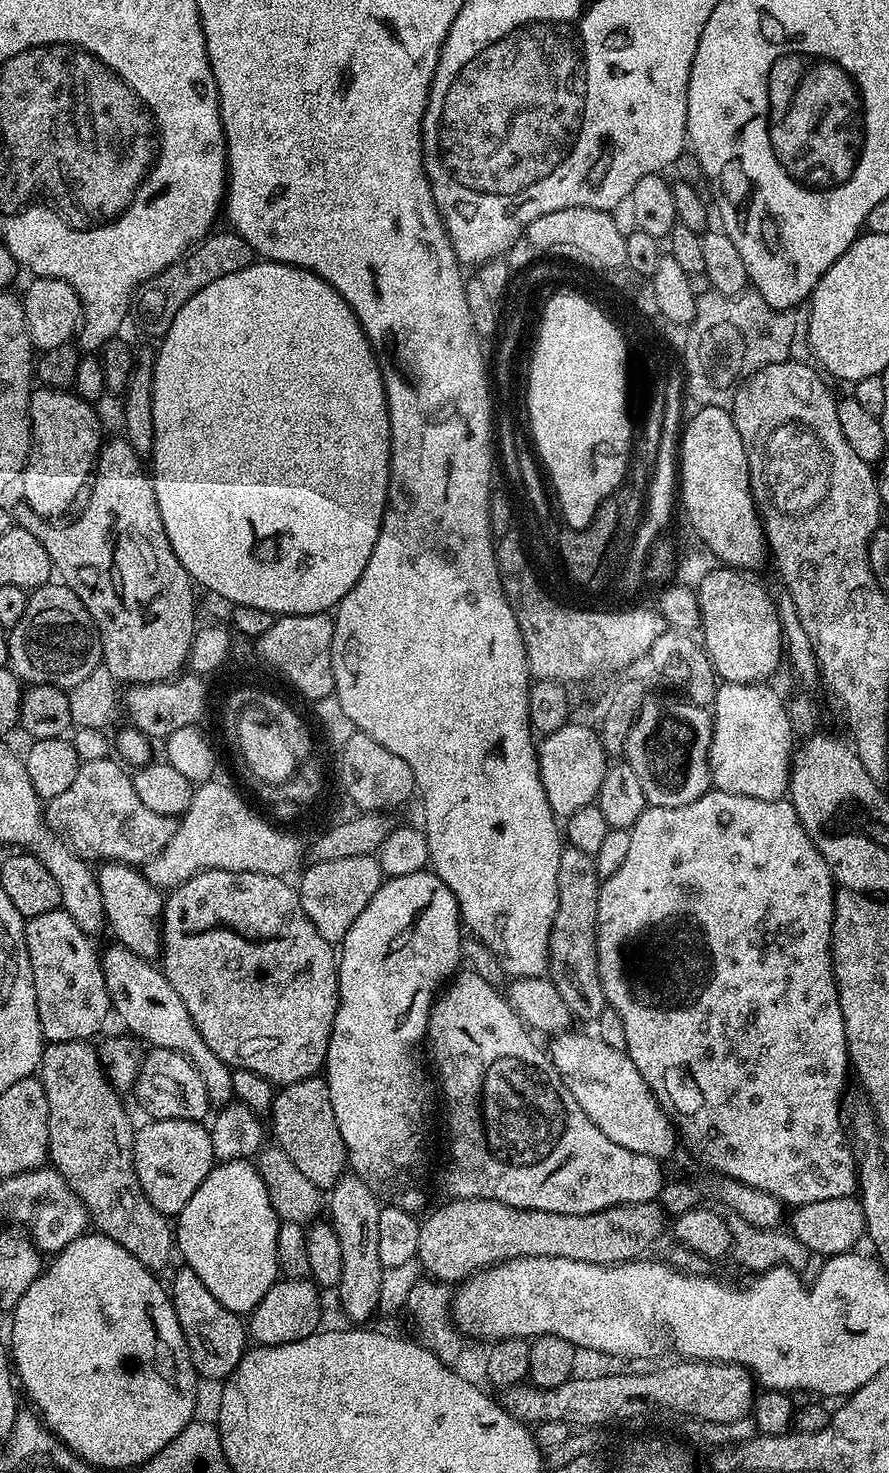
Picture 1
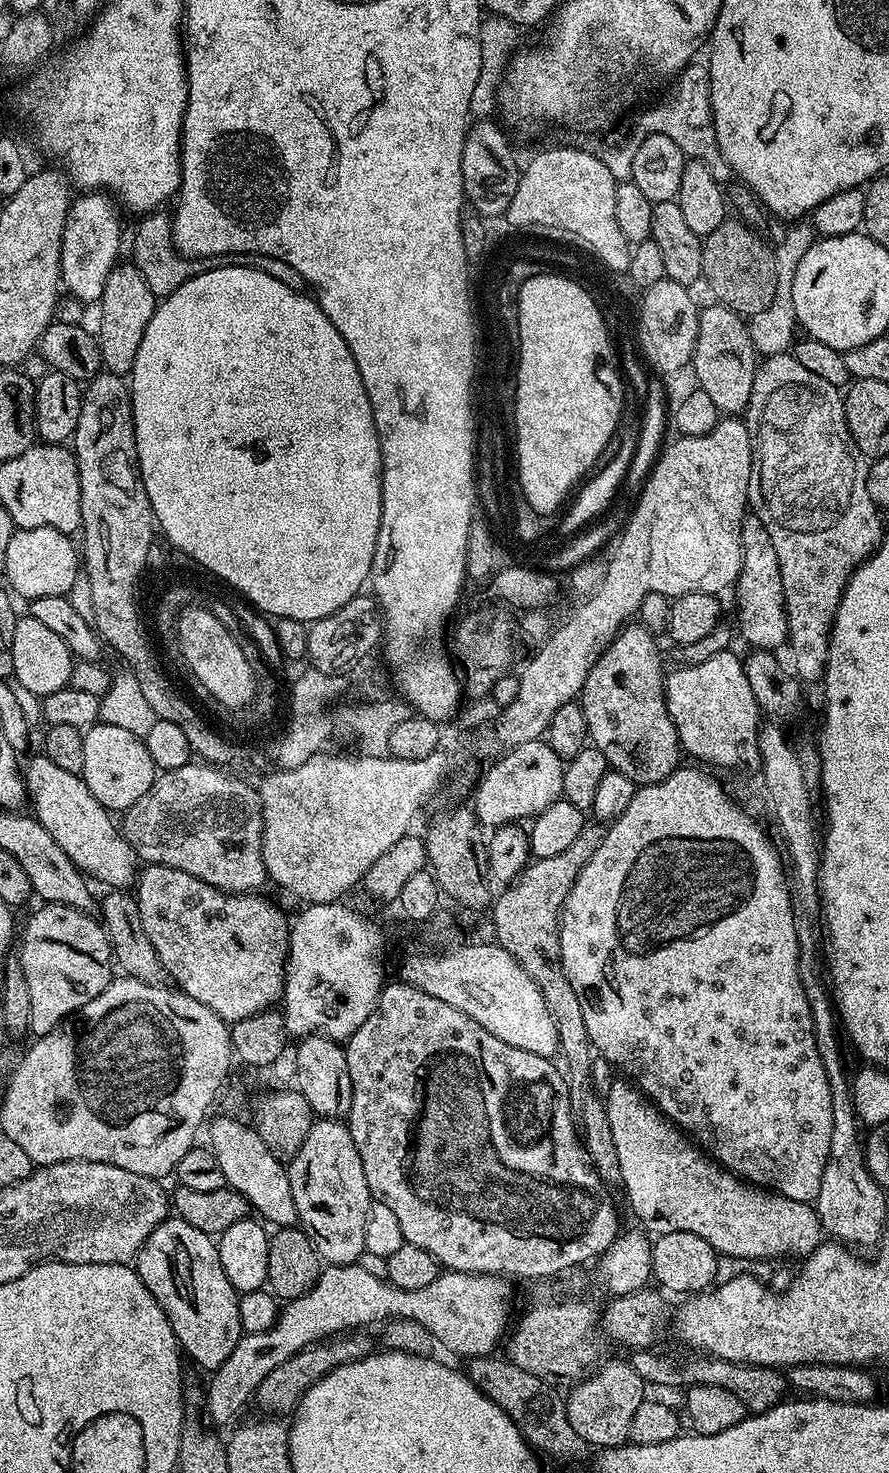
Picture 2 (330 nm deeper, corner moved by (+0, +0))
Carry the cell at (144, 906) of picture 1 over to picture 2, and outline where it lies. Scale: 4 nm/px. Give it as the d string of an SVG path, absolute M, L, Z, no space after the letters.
M37 754L29 764L23 765L24 791L30 801L31 811L42 826L74 863L80 867L85 877L93 881L101 880L112 890L128 890L138 879L138 857L130 841L115 824L113 813L90 794L83 775L62 770L54 766L50 758Z

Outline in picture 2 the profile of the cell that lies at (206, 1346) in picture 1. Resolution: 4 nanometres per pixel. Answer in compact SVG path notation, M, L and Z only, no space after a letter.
M169 1218L146 1238L134 1261L146 1290L154 1294L176 1335L176 1342L196 1364L214 1370L230 1358L242 1329L238 1318L240 1296L222 1270L217 1241L190 1222Z

